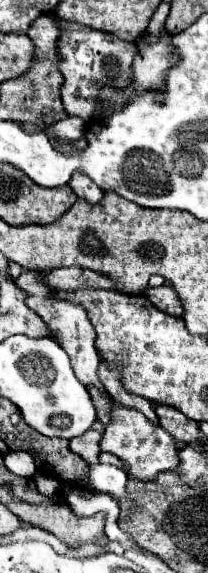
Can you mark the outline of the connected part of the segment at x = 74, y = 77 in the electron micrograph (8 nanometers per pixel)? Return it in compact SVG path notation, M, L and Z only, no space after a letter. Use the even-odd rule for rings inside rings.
M61 20L61 36L59 36L59 70L63 74L63 106L69 114L81 116L89 120L99 108L97 92L101 86L127 86L131 76L131 62L137 54L135 42L119 40L113 34L93 30L89 26L81 26L77 22Z

